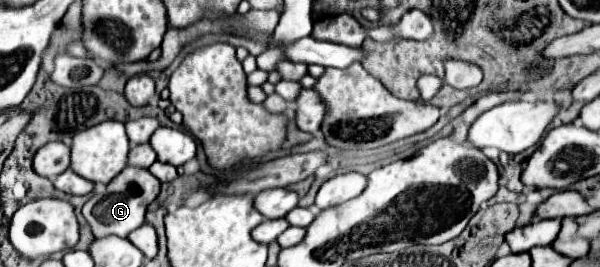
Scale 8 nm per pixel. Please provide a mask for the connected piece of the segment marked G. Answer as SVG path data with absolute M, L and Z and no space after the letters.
M126 166L118 176L112 178L112 182L106 186L104 194L94 194L82 208L84 218L92 226L94 238L106 238L106 236L120 236L126 238L132 230L144 224L146 208L152 200L156 200L160 192L160 180L154 178L148 170Z

